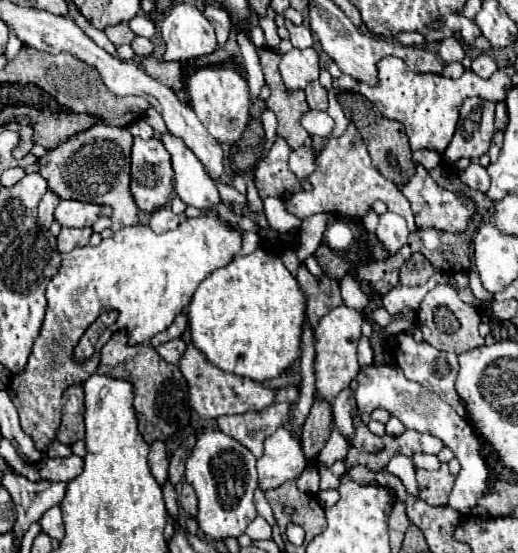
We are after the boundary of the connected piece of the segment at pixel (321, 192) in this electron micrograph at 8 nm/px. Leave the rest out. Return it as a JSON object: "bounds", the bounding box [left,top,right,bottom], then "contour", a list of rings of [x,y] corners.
{"bounds":[286,125,416,231],"contour":[[[348,125],[348,129],[344,131],[344,135],[330,139],[324,147],[324,151],[320,153],[320,159],[316,171],[308,177],[312,191],[302,191],[298,195],[292,195],[290,201],[286,201],[286,209],[296,215],[298,219],[306,219],[314,213],[322,213],[322,211],[330,211],[330,213],[340,213],[342,217],[362,217],[376,199],[384,201],[388,205],[388,211],[394,211],[398,215],[402,215],[408,221],[408,229],[416,231],[416,223],[414,223],[414,215],[410,209],[410,203],[406,201],[406,197],[400,193],[398,185],[386,177],[382,177],[378,173],[378,169],[372,165],[370,155],[366,151],[366,145],[356,129],[356,125]]]}

